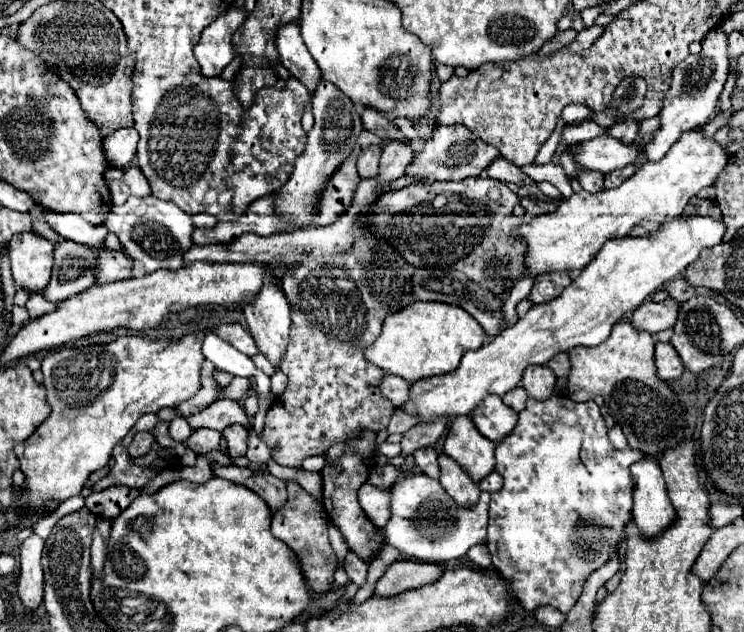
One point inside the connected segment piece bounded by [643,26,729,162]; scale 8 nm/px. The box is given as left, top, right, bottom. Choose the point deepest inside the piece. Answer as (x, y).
(698, 82)

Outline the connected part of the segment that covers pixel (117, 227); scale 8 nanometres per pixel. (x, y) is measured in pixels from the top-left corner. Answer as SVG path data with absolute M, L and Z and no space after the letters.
M129 196L125 204L111 208L105 226L109 232L117 234L125 252L145 266L145 272L155 272L159 268L165 270L183 268L183 254L193 246L191 216L179 210L175 204L159 200L155 196L145 198Z

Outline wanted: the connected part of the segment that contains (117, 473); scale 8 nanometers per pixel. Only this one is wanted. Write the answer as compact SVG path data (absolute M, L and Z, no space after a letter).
M121 443L114 447L111 456L115 461L115 466L101 482L97 482L97 490L107 488L107 486L115 486L115 484L125 484L131 488L143 488L153 476L159 474L151 468L139 468L139 466L131 464L127 449Z

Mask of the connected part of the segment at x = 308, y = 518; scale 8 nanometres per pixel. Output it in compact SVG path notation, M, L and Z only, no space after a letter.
M293 482L287 484L287 490L289 490L289 500L285 502L285 508L273 516L271 532L275 538L283 540L295 554L301 556L303 574L307 578L309 588L317 594L327 594L327 592L331 592L331 586L335 584L333 574L337 570L337 556L329 544L329 536L327 536L327 520L321 512L319 502L311 494L307 494L303 488L299 488Z

